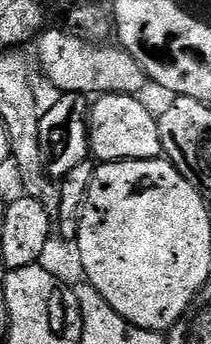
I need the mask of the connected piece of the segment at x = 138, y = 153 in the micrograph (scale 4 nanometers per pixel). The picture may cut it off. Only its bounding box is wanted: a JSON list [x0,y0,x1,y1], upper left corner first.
[89,94,163,164]

